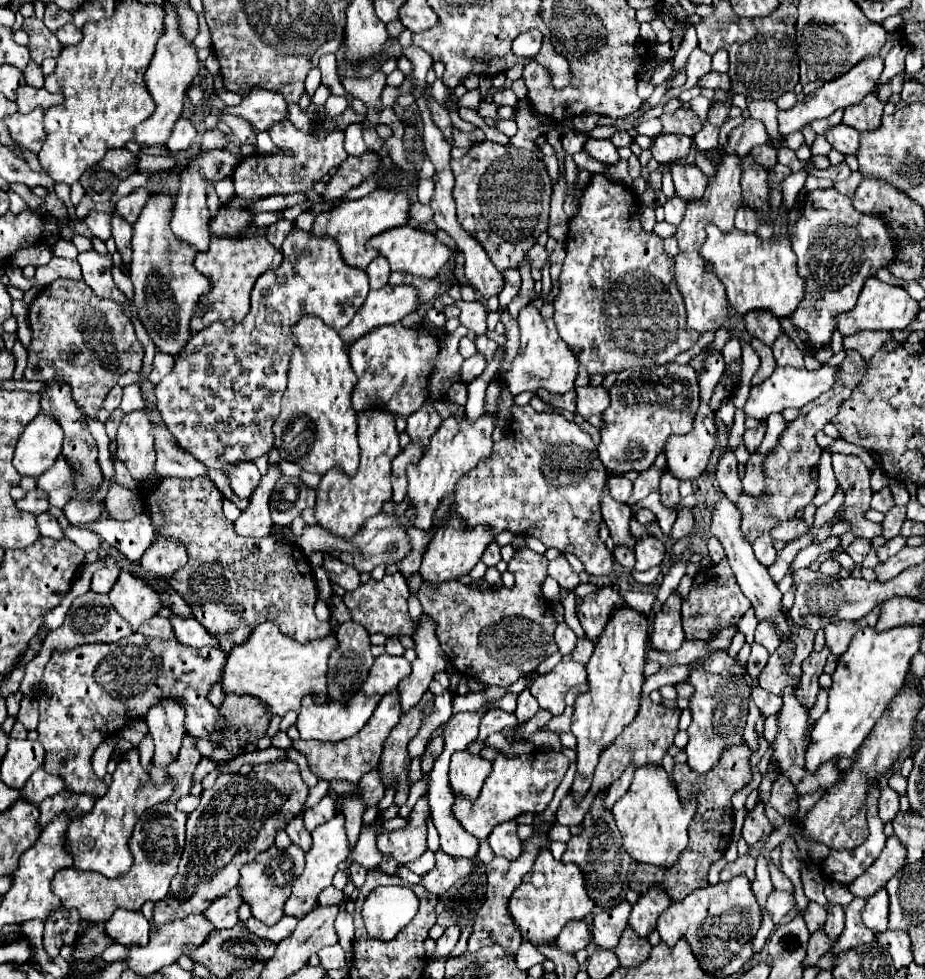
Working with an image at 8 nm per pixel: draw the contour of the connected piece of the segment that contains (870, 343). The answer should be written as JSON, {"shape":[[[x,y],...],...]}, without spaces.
{"shape":[[[866,330],[856,336],[846,336],[844,338],[844,348],[856,348],[864,360],[870,360],[870,356],[888,340],[892,340],[892,332],[876,332],[876,330]]]}

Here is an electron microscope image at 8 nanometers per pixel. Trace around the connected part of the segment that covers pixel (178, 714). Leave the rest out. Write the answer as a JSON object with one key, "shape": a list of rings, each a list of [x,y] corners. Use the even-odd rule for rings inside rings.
{"shape":[[[168,700],[168,704],[160,702],[156,708],[152,708],[152,712],[148,712],[146,722],[154,740],[152,764],[166,768],[178,758],[182,738],[186,736],[184,710],[180,704],[172,704],[172,700]]]}

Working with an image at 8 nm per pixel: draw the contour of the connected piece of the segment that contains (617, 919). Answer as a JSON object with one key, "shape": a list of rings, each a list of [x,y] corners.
{"shape":[[[622,902],[614,906],[612,910],[600,912],[594,916],[590,932],[592,932],[592,942],[596,948],[604,950],[614,950],[624,928],[628,926],[628,916],[630,916],[632,906],[628,902]]]}

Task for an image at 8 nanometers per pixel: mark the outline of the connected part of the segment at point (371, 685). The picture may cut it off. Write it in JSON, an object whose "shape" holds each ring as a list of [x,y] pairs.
{"shape":[[[382,654],[374,660],[372,672],[366,680],[366,684],[362,686],[362,690],[348,702],[348,704],[340,704],[340,702],[330,702],[330,704],[322,704],[316,706],[312,704],[310,698],[302,700],[302,708],[298,714],[298,732],[302,740],[320,740],[320,742],[340,742],[352,734],[358,734],[358,730],[368,722],[368,718],[374,714],[378,702],[382,700],[382,696],[386,696],[388,692],[392,692],[398,682],[410,674],[410,662],[406,658],[400,656],[390,656],[390,654]]]}

